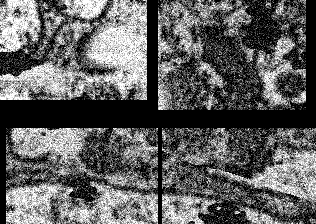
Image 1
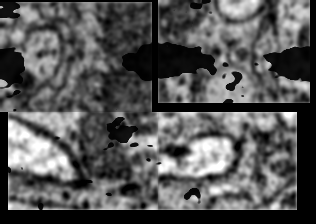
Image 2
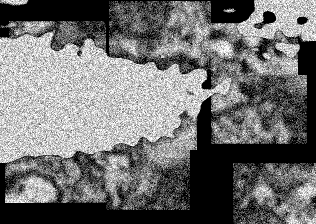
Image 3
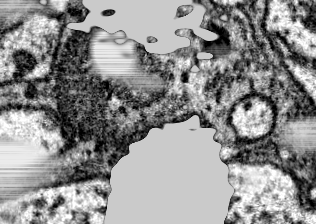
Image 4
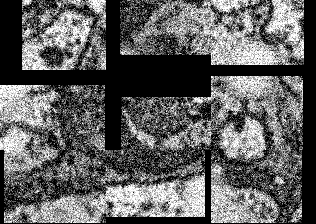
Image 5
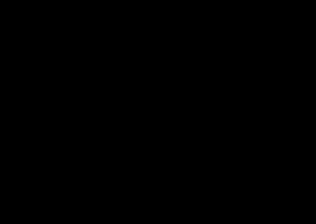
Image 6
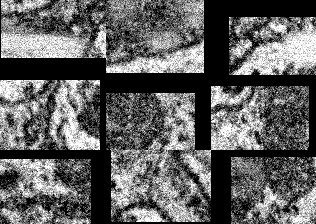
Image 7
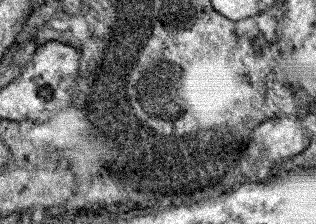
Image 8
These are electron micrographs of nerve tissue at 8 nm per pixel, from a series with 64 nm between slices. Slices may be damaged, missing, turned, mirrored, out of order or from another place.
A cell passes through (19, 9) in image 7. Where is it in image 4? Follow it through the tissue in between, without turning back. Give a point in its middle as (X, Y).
(254, 118)

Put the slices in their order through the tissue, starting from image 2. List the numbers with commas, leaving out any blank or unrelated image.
2, 3, 7, 8, 5, 4, 1

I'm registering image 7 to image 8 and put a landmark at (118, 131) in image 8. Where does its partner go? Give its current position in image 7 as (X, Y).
(292, 136)

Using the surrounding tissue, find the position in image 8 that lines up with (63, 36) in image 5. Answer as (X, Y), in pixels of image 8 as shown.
(53, 72)

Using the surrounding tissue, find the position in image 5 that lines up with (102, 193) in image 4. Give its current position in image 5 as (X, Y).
(103, 201)

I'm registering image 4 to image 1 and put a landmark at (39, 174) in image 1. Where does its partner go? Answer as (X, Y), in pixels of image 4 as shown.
(246, 151)

